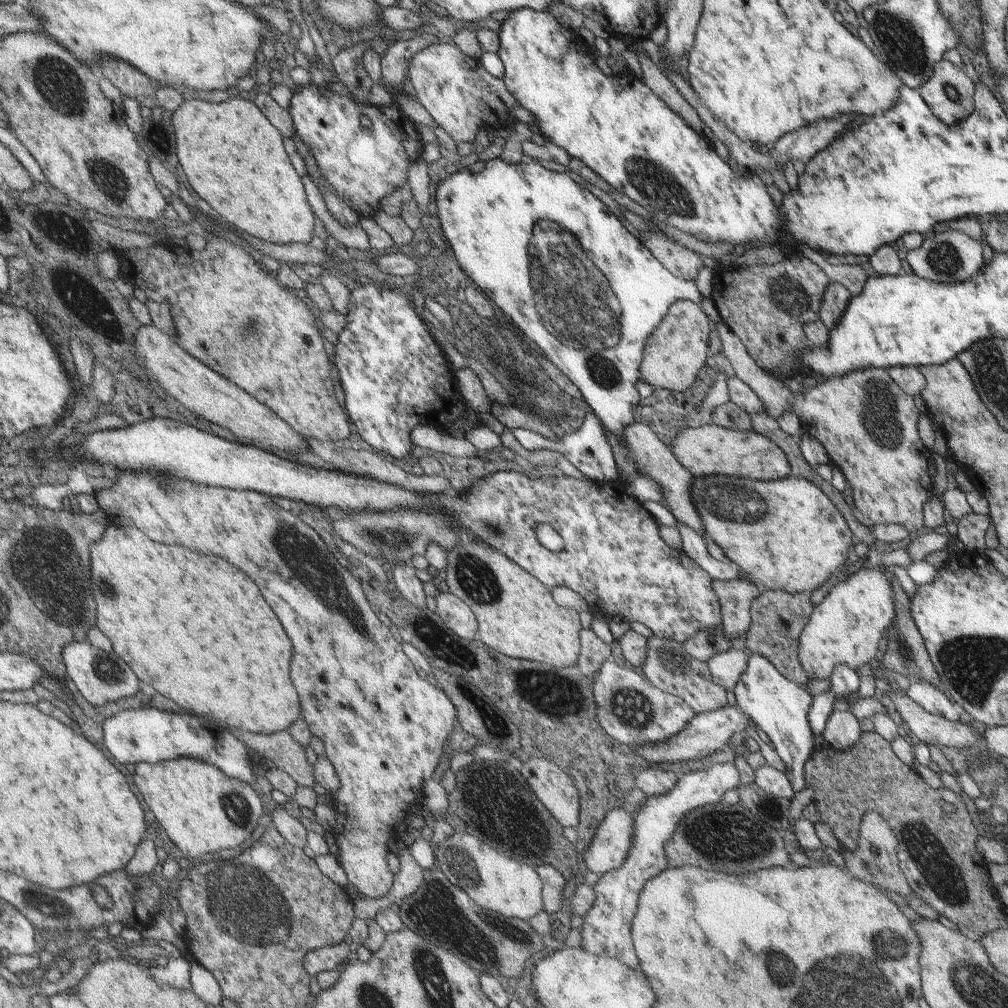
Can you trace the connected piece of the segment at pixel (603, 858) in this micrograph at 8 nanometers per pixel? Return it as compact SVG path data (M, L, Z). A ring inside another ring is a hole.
M621 808L607 812L606 819L599 824L589 842L589 848L583 854L583 862L588 871L603 875L623 863L633 838L631 815Z

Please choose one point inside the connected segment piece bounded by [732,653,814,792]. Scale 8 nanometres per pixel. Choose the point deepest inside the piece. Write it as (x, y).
(778, 707)

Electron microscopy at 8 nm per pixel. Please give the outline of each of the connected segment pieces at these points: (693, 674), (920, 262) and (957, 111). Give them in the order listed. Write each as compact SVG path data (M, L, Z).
M654 635L646 638L646 663L642 665L642 671L652 686L681 698L694 713L717 710L727 703L725 690L711 680L707 664L691 660L689 654L683 652L682 644L675 640L665 640Z
M940 225L927 233L918 249L909 249L906 252L905 260L913 274L923 280L939 285L952 285L969 281L979 272L981 264L983 264L983 250L981 250L979 242L974 241L966 234L957 232L947 225Z
M944 60L935 63L933 75L917 91L929 105L931 112L939 120L942 120L943 124L960 123L973 112L973 82L961 72L961 66L957 68L957 66Z

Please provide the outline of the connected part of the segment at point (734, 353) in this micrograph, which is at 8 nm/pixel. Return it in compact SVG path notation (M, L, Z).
M723 322L715 325L724 356L730 362L734 375L744 382L761 404L763 412L777 419L785 412L791 412L799 420L805 433L815 438L826 452L826 458L843 474L851 489L853 506L860 514L874 524L899 524L910 535L920 531L924 524L921 508L925 500L936 496L935 479L931 476L932 458L927 446L917 434L917 416L923 416L923 408L915 404L915 396L905 394L883 369L863 369L847 373L842 377L825 379L812 388L799 389L800 394L791 394L785 382L773 378L771 374L756 366L746 351L745 343L735 336Z

